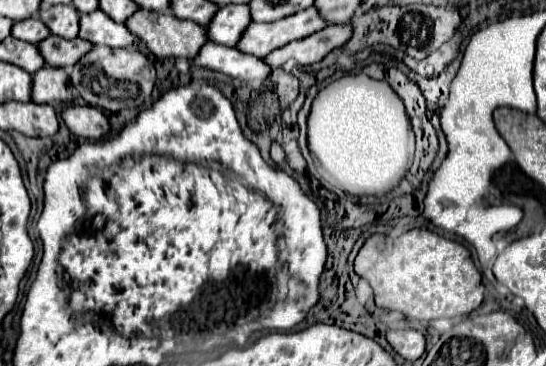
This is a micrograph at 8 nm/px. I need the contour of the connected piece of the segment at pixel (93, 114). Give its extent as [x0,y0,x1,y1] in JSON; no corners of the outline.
[62,105,110,139]

